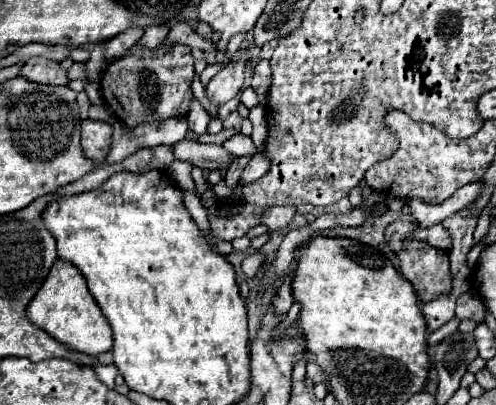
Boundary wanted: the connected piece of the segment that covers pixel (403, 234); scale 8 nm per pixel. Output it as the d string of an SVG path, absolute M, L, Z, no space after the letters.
M399 219L391 225L387 225L385 229L385 241L389 245L389 249L399 257L399 267L401 267L401 273L413 283L415 291L417 291L417 297L423 301L423 303L429 303L433 301L437 295L447 295L451 291L451 281L453 281L453 275L451 275L451 269L449 269L449 255L447 251L441 251L437 247L431 247L429 243L425 241L419 241L419 239L413 239L413 233L417 231L419 227L409 221L409 219Z

